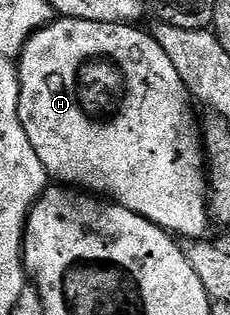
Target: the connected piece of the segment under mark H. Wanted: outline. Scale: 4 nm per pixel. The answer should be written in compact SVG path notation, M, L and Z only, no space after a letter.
M56 18L43 28L39 28L27 40L27 45L17 57L17 69L20 80L20 122L33 150L41 160L52 181L63 186L74 186L79 190L90 190L100 197L133 210L133 214L143 216L159 228L164 228L176 237L187 236L188 241L202 240L207 236L207 216L209 217L209 185L205 175L205 157L201 139L200 125L195 125L193 101L187 87L181 82L181 74L177 74L177 66L161 50L158 40L150 31L142 32L142 27L129 24L106 24L105 22L89 22L88 20L68 20Z

